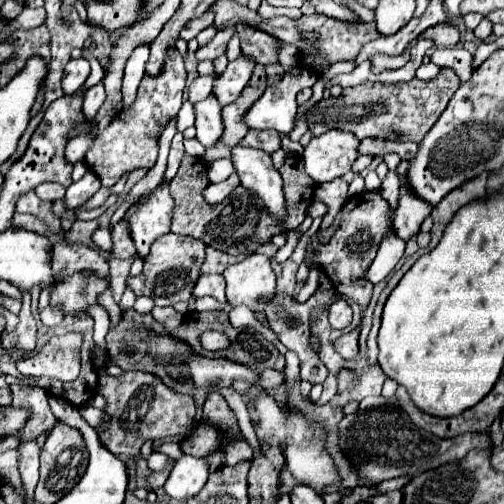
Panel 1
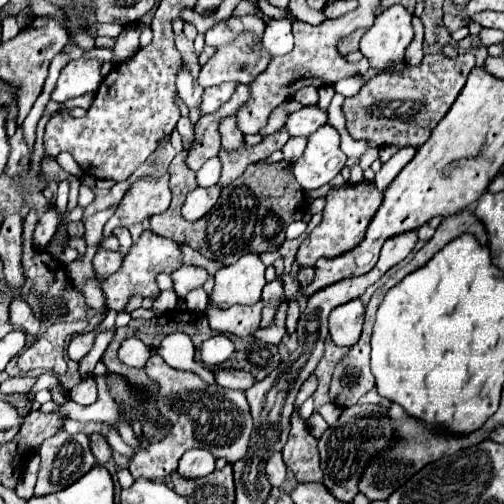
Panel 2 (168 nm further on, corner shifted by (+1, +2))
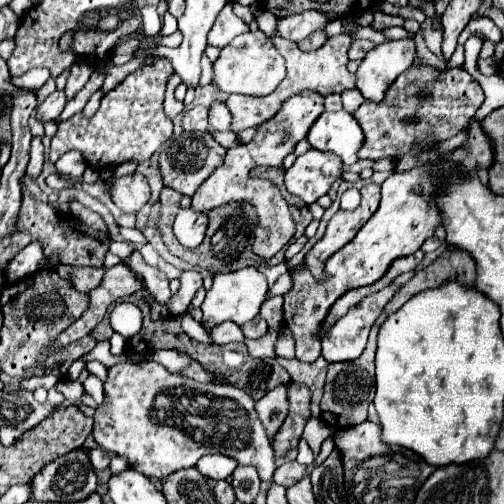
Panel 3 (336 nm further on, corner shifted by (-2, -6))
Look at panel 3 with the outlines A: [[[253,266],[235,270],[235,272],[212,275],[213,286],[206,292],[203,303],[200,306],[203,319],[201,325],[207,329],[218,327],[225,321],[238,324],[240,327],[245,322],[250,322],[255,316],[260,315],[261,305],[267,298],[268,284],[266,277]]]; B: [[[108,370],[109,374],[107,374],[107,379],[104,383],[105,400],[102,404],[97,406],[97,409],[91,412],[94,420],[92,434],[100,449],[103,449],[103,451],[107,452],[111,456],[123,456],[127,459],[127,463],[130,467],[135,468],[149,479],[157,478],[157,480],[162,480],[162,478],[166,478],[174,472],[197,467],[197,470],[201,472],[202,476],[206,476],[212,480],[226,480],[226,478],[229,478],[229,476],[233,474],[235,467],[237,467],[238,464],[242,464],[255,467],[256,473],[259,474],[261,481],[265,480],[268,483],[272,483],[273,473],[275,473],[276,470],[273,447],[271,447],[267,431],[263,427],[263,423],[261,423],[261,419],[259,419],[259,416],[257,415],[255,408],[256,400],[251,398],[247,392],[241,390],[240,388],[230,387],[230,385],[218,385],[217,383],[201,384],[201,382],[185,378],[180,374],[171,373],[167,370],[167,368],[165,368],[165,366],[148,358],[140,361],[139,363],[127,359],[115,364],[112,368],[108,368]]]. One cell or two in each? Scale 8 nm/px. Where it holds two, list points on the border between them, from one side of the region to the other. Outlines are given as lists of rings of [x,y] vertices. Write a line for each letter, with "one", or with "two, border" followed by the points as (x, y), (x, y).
A: one
B: two, border (238, 463), (224, 453), (214, 452), (203, 455), (196, 462), (196, 466)

